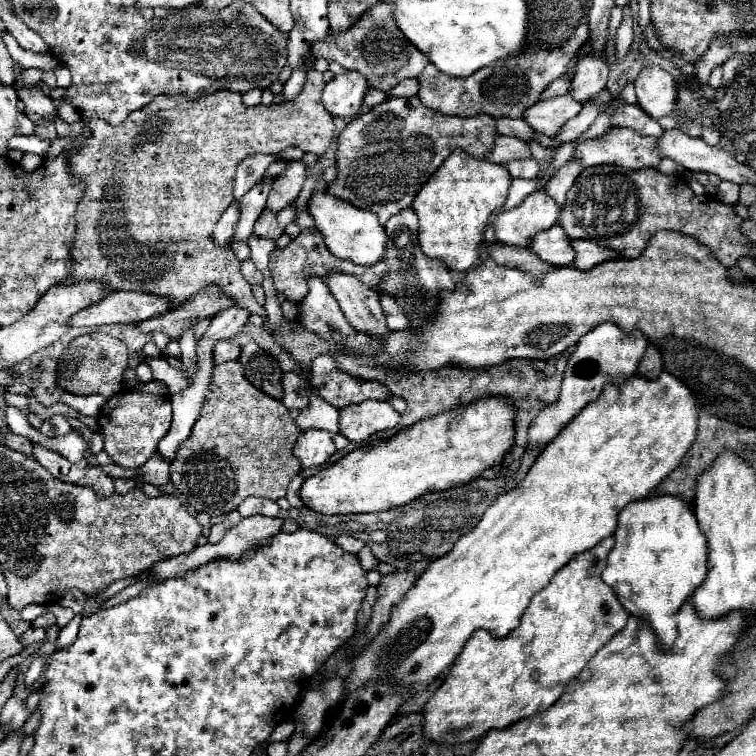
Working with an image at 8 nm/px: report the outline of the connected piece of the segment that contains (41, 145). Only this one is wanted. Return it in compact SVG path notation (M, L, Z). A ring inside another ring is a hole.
M14 135L8 141L8 149L20 149L22 153L44 155L50 149L50 141L48 139L40 139L38 135Z

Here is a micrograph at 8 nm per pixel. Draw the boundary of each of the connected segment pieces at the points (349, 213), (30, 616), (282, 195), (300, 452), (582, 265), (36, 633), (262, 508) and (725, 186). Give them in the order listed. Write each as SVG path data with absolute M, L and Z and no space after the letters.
M318 193L310 199L308 211L314 217L316 229L322 233L326 247L332 255L340 259L348 259L356 265L376 265L386 255L386 229L380 227L378 217L370 211L358 209L348 201L336 199L328 193Z
M26 605L22 611L20 611L20 615L22 615L22 619L24 621L34 621L38 615L42 615L46 609L44 609L44 605Z
M302 159L288 161L286 171L272 185L266 207L274 209L274 211L280 211L288 203L292 203L298 197L304 179L306 179L306 165L302 163Z
M322 429L302 431L296 445L294 457L302 463L302 469L312 469L324 465L336 453L332 435Z
M572 239L570 243L572 243L572 249L576 253L574 263L582 271L592 269L594 265L598 265L598 263L602 263L606 259L616 259L618 257L618 253L614 253L612 249L602 247L598 243L594 243L594 241L588 241L588 239Z
M30 627L30 629L20 637L20 641L22 641L24 647L28 647L28 645L32 645L32 643L36 643L36 641L42 641L42 639L46 639L46 629L42 629L42 627Z
M246 497L240 505L238 505L238 513L240 517L250 517L250 515L268 515L268 517L276 517L280 513L280 507L276 501L272 499L264 499L264 497Z
M722 181L720 185L718 185L718 199L722 201L722 203L734 203L736 199L738 199L738 193L740 193L740 185L736 185L736 183L732 183L732 181Z

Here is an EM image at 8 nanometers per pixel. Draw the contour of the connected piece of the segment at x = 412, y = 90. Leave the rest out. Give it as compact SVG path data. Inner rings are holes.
M406 79L394 91L390 91L390 97L414 97L418 95L418 89L420 89L418 79Z

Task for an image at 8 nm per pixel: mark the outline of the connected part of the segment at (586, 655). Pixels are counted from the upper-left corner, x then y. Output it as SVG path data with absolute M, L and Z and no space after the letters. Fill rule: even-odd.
M606 537L590 551L578 553L566 563L550 581L542 593L536 593L526 607L520 627L510 631L506 637L494 637L486 629L478 629L466 641L462 653L456 657L454 665L448 669L444 683L436 689L430 701L424 705L424 733L432 741L454 745L466 743L470 739L486 735L490 729L504 729L514 721L530 717L538 711L548 709L560 699L564 689L574 681L588 661L604 647L610 637L614 637L628 619L628 611L620 605L616 593L610 585L602 581L602 569L606 567L606 557L614 545L612 537Z

